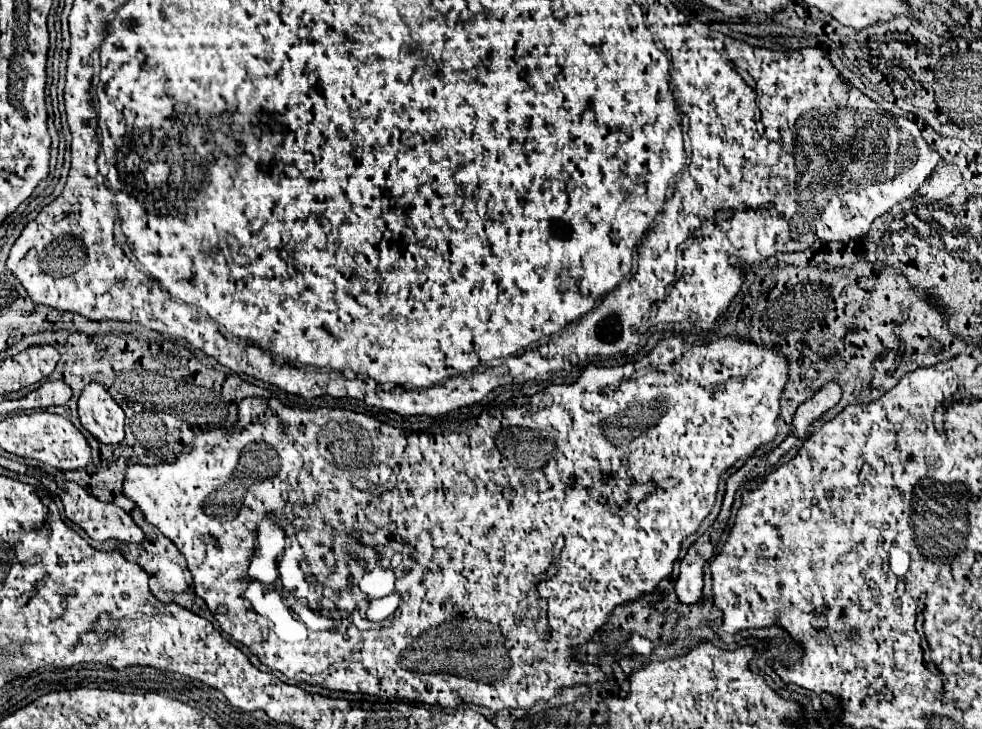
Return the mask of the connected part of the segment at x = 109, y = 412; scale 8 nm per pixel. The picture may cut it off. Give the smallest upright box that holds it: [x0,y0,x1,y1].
[78,382,124,444]

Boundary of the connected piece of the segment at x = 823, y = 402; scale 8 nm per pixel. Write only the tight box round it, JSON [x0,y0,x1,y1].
[774,382,842,456]

